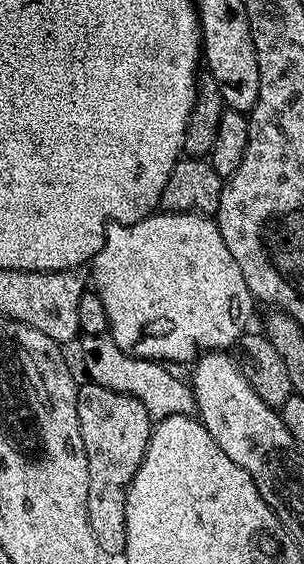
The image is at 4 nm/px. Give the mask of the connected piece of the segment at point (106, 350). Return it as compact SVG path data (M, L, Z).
M108 334L83 335L80 348L82 360L89 381L121 394L132 395L144 404L151 421L166 419L168 416L192 416L197 411L193 387L174 376L163 363L148 361L146 358L126 354L111 340Z

